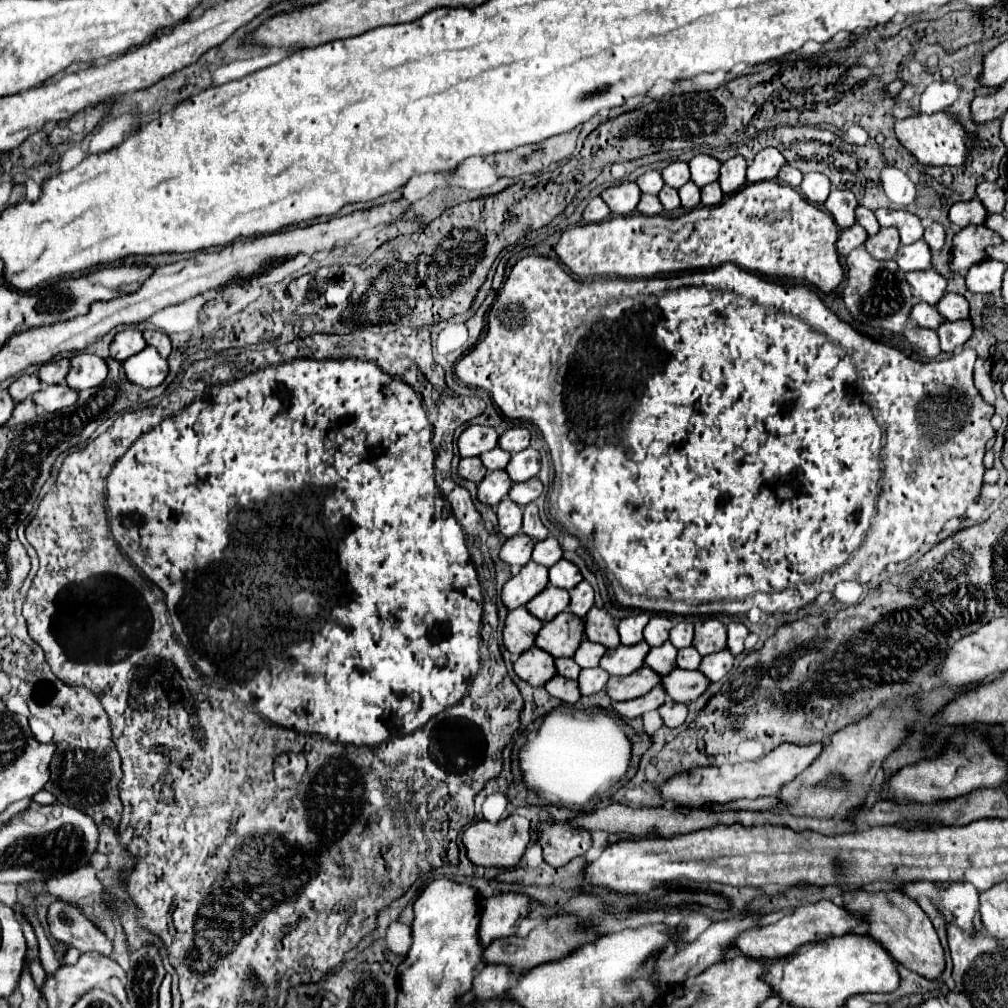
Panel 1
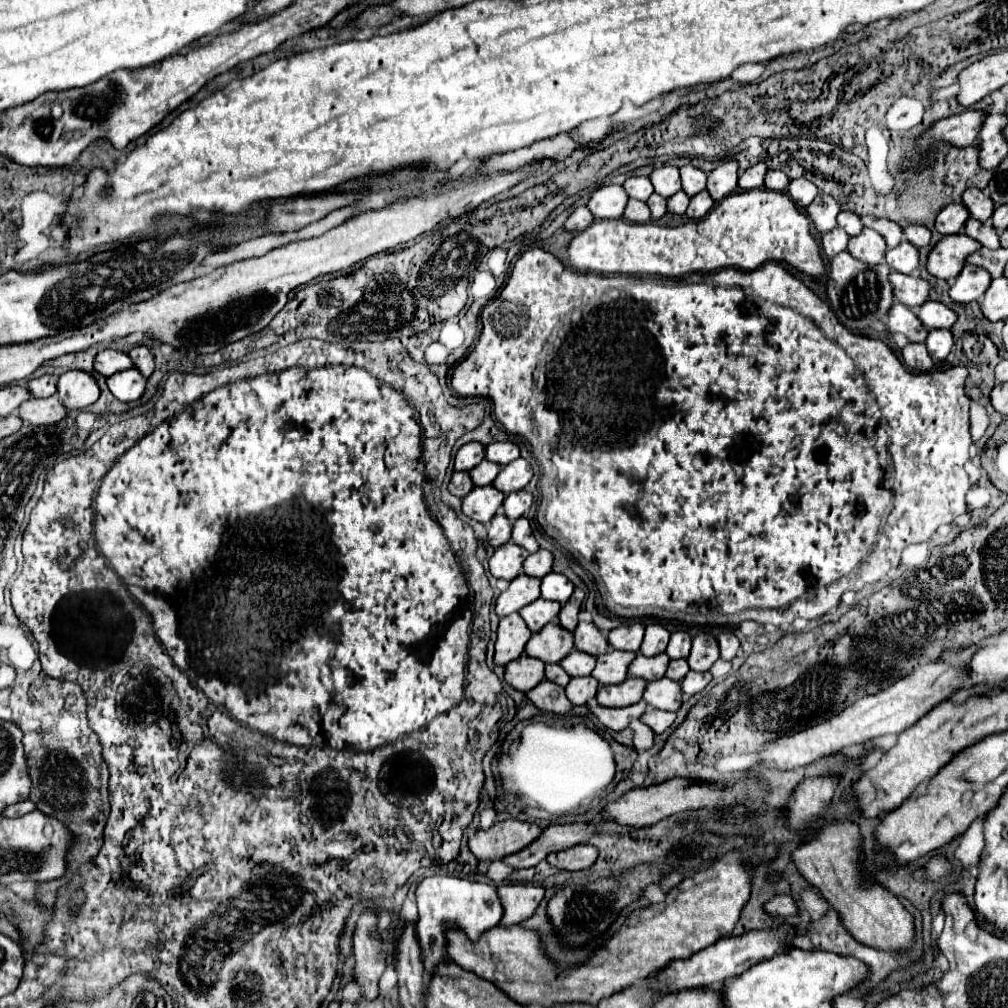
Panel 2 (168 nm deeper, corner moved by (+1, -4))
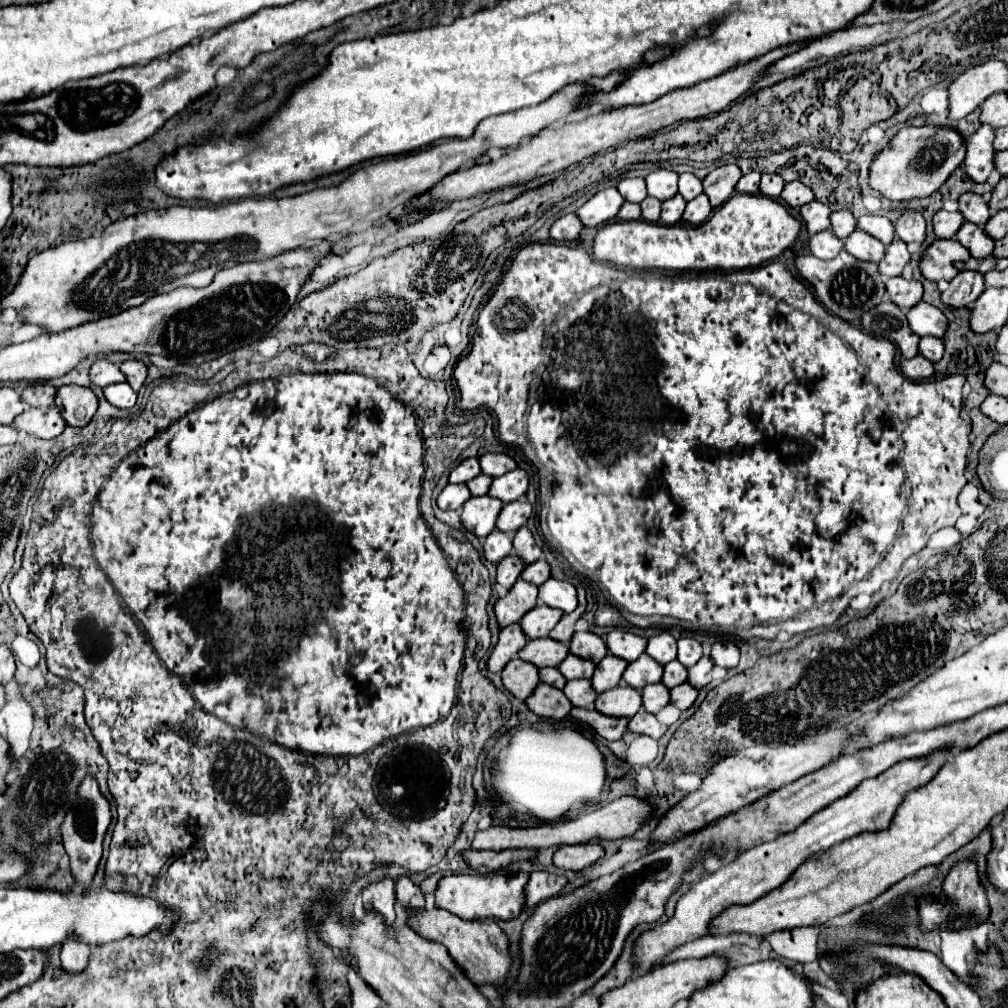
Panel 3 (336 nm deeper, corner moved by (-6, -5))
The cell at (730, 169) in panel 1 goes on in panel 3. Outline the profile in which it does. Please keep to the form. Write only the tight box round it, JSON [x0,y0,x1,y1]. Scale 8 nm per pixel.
[704,164,742,208]

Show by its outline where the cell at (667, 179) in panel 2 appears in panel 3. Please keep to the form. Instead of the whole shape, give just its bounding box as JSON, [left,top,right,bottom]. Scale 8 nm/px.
[646,170,678,200]

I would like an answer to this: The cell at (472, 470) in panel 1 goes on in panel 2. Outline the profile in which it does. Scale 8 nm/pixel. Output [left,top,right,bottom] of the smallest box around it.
[447,473,473,499]

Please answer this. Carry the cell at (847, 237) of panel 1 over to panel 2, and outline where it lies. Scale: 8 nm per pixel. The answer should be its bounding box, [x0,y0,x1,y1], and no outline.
[821,229,847,259]

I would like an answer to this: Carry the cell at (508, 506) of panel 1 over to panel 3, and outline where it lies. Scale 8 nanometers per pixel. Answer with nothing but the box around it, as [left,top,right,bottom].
[484,530,512,562]

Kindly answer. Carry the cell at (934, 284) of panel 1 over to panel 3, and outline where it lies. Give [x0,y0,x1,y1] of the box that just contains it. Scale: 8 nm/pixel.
[886,276,924,310]

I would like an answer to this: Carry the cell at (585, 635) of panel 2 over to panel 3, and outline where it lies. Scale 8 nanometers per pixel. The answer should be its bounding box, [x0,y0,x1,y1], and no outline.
[570,632,608,662]

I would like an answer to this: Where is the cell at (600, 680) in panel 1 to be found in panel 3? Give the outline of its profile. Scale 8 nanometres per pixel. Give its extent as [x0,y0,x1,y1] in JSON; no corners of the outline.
[564,680,598,708]

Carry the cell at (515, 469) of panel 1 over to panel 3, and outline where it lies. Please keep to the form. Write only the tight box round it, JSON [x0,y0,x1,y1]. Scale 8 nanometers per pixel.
[488,468,528,502]

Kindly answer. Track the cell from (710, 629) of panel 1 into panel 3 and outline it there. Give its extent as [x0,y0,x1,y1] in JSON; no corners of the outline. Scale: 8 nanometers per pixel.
[688,656,712,688]

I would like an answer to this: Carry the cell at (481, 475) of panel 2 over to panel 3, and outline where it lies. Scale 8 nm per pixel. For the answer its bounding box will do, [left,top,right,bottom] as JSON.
[466,474,492,496]

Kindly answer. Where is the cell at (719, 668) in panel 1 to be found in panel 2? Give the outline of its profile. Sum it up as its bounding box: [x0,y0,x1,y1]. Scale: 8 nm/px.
[681,671,711,695]

